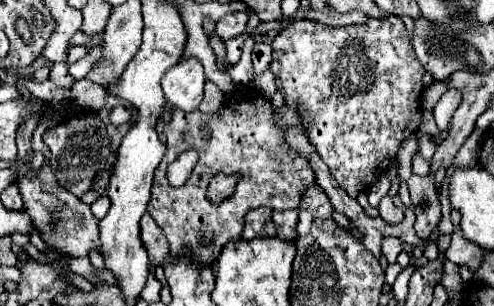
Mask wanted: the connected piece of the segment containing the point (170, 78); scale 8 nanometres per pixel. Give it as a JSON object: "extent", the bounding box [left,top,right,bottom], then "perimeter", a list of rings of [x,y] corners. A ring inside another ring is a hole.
{"extent":[161,57,203,111],"perimeter":[[[195,57],[183,59],[163,75],[161,85],[169,103],[183,111],[195,111],[203,99],[203,65]]]}

